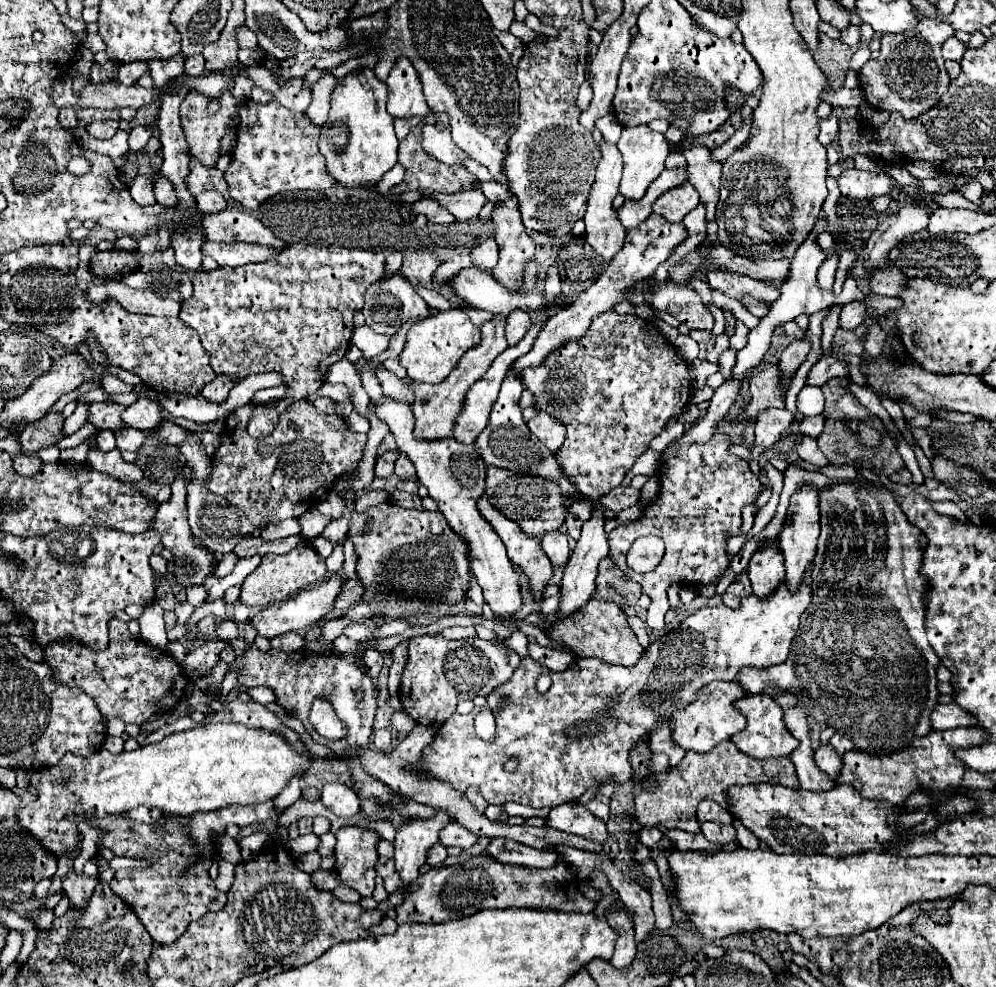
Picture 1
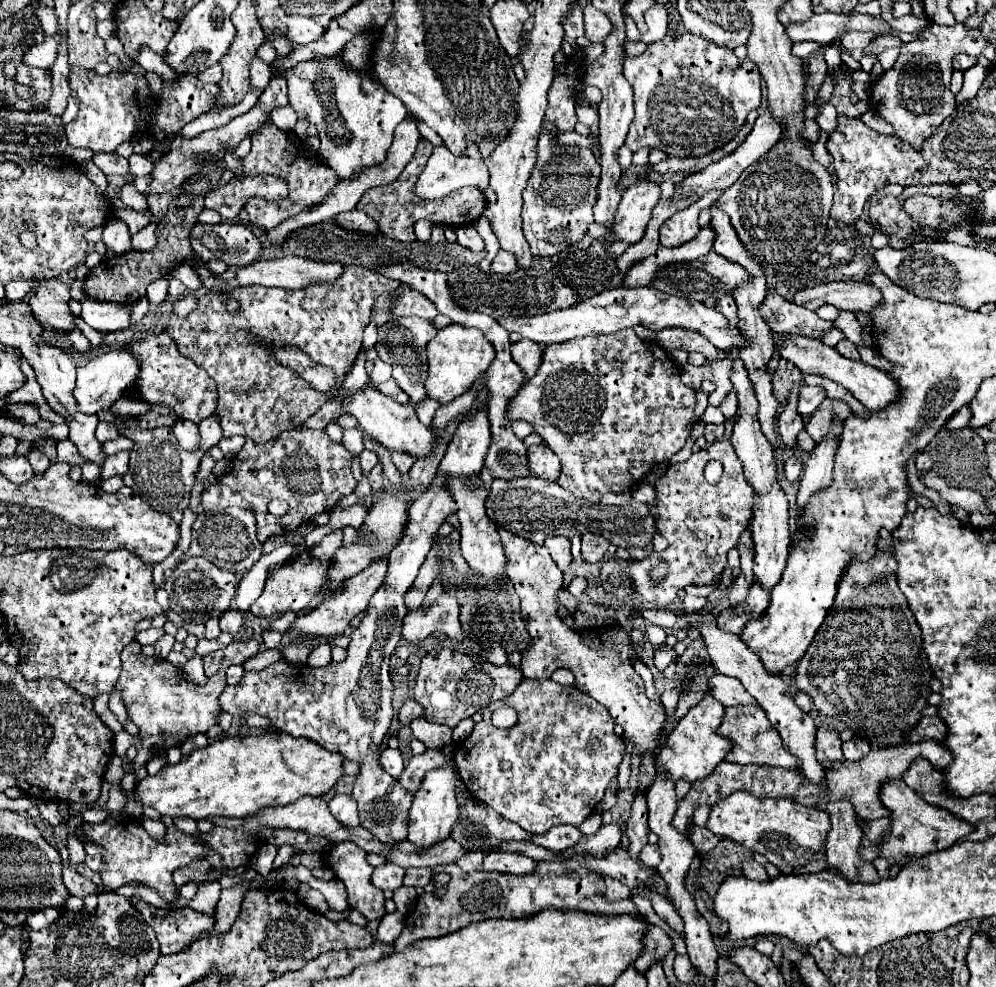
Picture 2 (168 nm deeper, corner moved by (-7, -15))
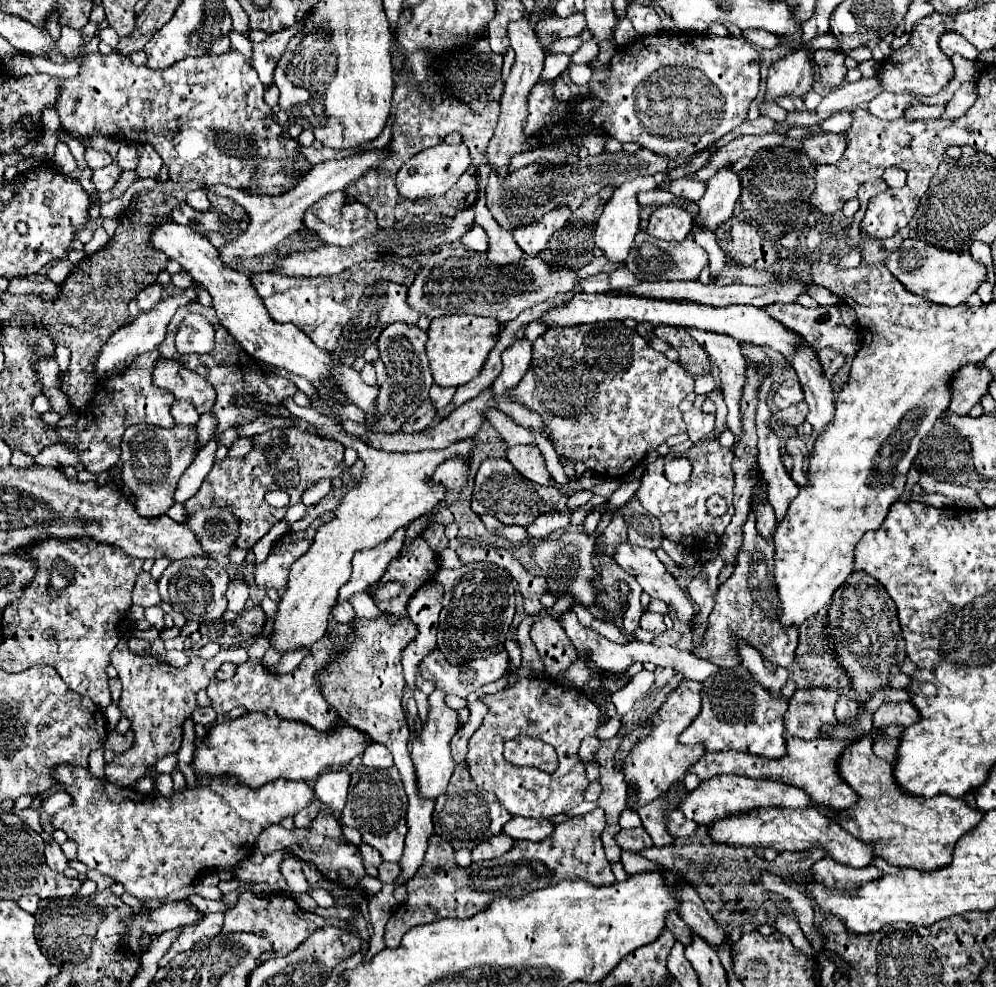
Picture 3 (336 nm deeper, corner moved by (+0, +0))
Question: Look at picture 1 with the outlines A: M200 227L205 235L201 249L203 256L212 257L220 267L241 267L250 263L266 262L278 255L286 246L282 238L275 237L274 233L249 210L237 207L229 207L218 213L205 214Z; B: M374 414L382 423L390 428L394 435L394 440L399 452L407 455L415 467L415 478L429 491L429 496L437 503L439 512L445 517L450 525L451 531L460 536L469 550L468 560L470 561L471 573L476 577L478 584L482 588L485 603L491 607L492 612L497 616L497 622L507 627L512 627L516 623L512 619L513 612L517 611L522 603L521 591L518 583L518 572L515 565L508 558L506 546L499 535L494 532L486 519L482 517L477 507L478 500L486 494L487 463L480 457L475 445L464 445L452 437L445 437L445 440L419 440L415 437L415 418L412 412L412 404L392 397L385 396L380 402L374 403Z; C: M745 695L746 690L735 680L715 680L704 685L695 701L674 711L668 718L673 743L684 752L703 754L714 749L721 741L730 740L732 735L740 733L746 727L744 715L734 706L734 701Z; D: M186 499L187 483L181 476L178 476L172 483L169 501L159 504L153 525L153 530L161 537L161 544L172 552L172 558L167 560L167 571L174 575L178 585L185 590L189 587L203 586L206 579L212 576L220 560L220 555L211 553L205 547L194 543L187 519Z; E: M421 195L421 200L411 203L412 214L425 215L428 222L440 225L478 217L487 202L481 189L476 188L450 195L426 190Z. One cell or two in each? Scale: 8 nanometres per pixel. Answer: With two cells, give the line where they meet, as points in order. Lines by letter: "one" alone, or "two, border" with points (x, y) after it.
A: two, border (205, 240), (227, 243), (233, 241), (261, 243), (280, 250)
B: one
C: one
D: one
E: two, border (423, 198), (434, 198), (457, 220)

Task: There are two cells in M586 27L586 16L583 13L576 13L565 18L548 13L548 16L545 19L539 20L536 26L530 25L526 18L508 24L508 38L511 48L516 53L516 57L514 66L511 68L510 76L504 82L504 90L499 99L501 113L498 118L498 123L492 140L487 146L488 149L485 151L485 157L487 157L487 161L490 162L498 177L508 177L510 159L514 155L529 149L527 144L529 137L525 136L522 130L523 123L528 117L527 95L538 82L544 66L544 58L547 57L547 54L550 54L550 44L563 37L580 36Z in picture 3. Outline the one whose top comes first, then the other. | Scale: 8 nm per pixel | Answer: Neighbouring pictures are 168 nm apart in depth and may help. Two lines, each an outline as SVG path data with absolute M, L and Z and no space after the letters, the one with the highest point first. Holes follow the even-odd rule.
M548 13L545 19L539 20L534 26L534 31L539 40L539 45L546 54L550 54L550 44L563 37L572 37L582 33L587 27L586 16L583 13L560 18Z
M524 18L516 22L510 22L507 27L510 46L515 54L514 66L511 68L510 76L504 82L504 90L499 99L501 105L501 113L498 123L487 146L485 154L487 161L490 162L494 172L500 178L506 178L509 175L510 159L529 149L527 142L529 137L523 134L523 123L528 117L527 111L527 95L531 92L532 87L537 84L542 68L544 66L544 58L547 57L546 52L539 45L539 40L534 31L534 26Z

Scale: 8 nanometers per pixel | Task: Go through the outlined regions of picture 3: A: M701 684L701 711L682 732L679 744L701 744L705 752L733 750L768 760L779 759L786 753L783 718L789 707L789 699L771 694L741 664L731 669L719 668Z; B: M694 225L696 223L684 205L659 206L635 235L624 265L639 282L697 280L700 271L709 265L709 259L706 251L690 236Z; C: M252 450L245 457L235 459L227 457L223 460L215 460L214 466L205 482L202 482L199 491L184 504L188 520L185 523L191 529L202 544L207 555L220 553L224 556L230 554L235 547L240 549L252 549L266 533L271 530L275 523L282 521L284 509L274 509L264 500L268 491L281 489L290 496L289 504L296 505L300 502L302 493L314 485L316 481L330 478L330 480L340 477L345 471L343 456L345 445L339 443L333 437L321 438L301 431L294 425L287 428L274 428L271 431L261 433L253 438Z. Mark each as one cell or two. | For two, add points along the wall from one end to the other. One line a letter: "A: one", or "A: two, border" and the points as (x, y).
A: one
B: two, border (643, 227), (652, 236), (667, 242), (676, 243), (689, 235)
C: two, border (188, 516), (199, 508), (224, 507), (238, 522), (237, 532), (233, 540), (235, 546)

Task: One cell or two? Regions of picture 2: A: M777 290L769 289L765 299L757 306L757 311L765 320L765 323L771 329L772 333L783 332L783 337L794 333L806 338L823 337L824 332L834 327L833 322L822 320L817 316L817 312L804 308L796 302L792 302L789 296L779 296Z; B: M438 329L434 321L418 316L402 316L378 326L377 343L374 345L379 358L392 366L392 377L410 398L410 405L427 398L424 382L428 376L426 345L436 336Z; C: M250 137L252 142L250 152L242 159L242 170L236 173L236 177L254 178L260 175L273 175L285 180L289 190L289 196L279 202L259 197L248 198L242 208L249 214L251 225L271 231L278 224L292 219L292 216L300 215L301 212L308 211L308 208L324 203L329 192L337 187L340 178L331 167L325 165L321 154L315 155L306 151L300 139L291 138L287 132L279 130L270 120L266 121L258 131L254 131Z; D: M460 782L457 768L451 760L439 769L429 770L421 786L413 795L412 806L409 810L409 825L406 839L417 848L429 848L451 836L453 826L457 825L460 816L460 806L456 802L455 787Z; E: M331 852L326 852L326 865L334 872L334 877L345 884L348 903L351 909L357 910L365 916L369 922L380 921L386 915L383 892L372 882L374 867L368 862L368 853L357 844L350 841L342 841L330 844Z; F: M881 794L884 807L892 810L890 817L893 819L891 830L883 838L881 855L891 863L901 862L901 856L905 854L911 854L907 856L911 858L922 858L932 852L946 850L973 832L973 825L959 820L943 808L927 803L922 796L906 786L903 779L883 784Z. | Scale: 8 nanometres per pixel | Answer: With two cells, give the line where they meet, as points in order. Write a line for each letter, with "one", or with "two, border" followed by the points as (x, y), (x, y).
A: one
B: one
C: one
D: one
E: one
F: one

